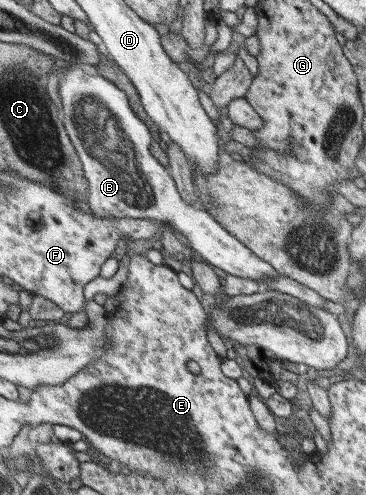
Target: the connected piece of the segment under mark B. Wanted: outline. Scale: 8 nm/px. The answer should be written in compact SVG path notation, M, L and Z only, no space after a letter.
M67 65L58 81L58 97L63 129L88 183L89 210L100 218L116 216L156 220L165 225L174 223L189 249L228 275L254 281L279 275L271 264L240 243L209 212L194 209L178 195L178 188L174 187L166 169L150 155L148 145L152 139L146 125L136 119L120 89L102 77L86 75L78 65Z

